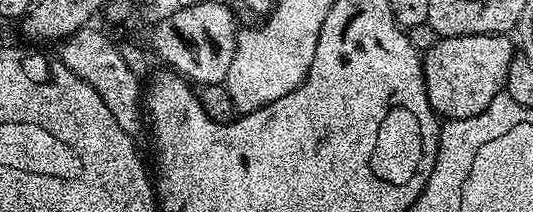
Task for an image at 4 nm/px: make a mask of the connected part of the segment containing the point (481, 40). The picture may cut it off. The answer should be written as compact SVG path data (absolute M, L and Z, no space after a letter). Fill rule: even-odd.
M502 33L439 37L432 48L422 54L429 103L440 118L447 121L481 115L481 111L493 103L496 95L504 92L509 63L516 55L517 49L512 38Z

